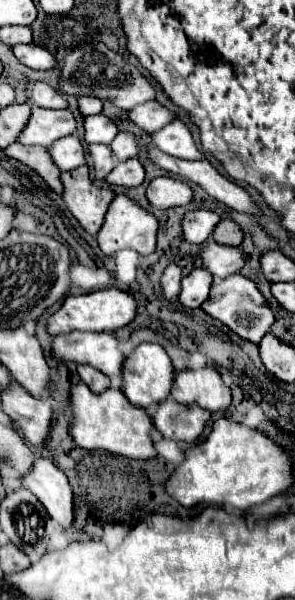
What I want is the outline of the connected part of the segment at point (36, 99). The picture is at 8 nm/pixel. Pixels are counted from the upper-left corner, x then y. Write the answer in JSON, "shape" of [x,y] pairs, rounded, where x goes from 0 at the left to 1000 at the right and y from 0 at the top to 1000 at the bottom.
{"shape":[[[115,138],[102,152],[102,168],[149,182],[224,182],[224,165],[210,155],[156,138]]]}

